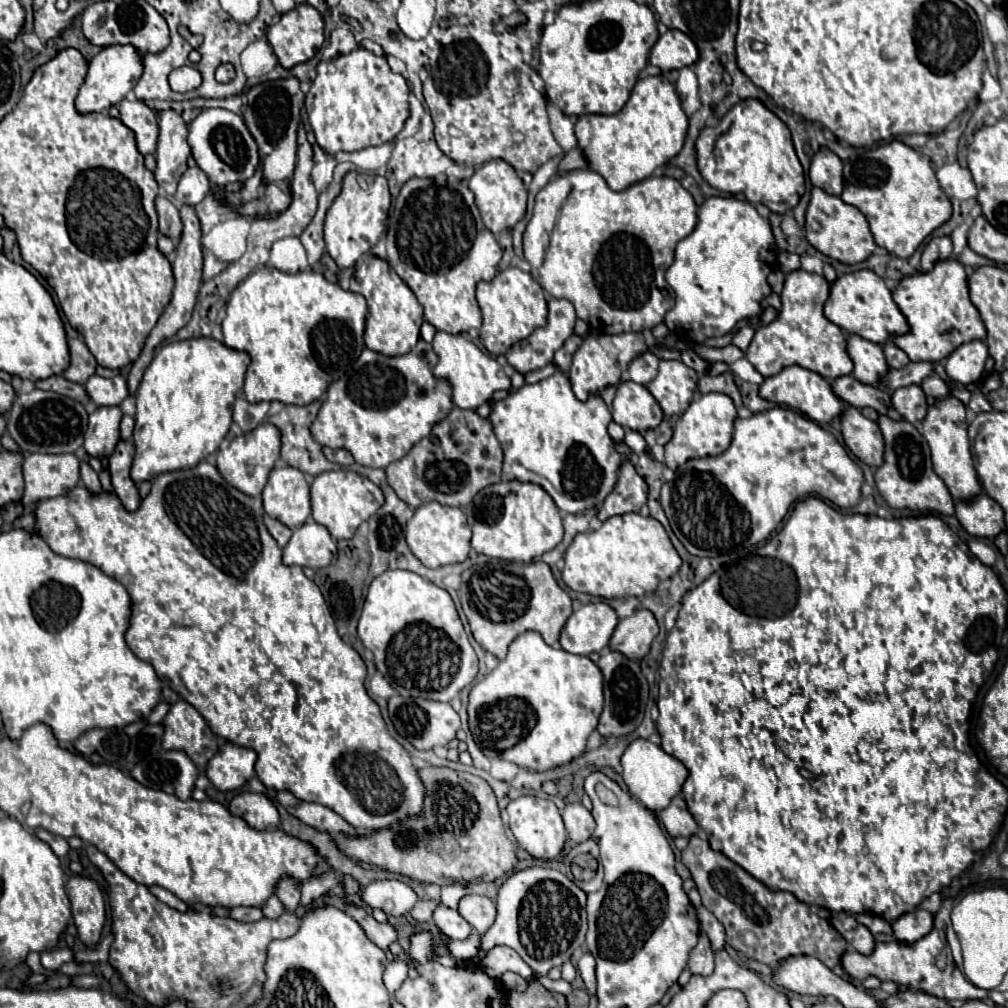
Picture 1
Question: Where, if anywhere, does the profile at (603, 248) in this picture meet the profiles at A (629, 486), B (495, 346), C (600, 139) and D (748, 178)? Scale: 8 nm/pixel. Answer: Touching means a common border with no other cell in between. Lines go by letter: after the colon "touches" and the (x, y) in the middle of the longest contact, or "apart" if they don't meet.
A: apart
B: touches (537, 282)
C: touches (609, 185)
D: apart

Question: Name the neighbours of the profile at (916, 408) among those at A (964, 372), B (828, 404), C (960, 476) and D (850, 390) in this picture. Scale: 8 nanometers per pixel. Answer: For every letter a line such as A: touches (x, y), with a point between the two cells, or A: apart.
A: apart
B: apart
C: touches (925, 414)
D: touches (890, 399)

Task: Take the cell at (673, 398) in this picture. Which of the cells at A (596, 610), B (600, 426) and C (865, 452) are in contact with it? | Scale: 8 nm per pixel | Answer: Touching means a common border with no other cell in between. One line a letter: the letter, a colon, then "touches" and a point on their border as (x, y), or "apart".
A: apart
B: apart
C: apart

